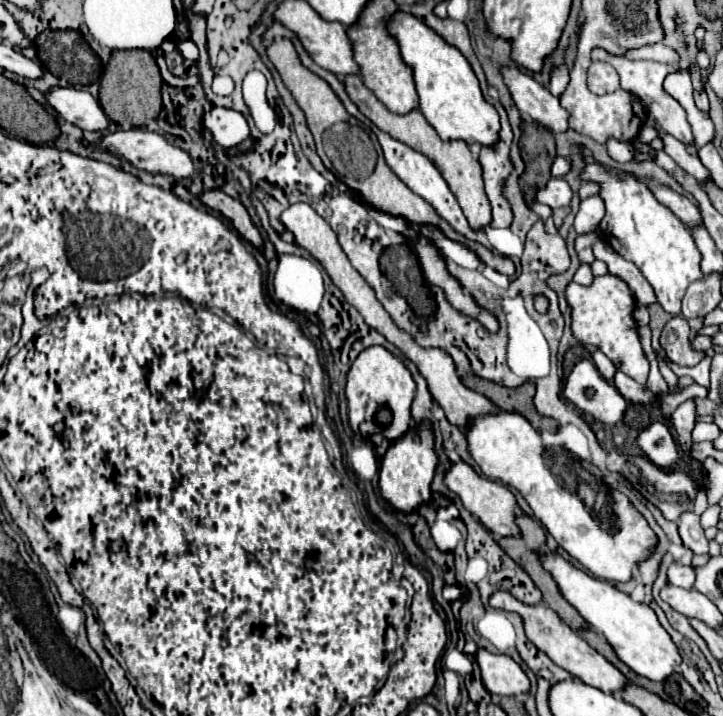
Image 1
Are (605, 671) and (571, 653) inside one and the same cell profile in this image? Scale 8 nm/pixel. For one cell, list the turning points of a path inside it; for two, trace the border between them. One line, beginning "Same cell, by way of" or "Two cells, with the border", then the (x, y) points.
Same cell, by way of (588, 660)

